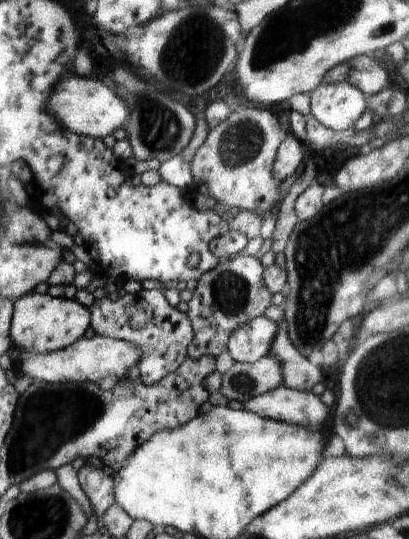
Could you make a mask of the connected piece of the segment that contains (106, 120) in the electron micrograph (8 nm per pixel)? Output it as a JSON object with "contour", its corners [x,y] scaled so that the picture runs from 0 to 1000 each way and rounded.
{"contour":[[[183,137],[159,145],[137,169],[125,176],[120,202],[134,210],[139,221],[149,221],[156,236],[196,252],[252,258],[271,250],[284,239],[306,236],[315,221],[315,200],[281,163],[252,147],[200,145]]]}

